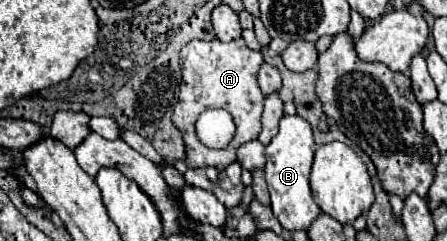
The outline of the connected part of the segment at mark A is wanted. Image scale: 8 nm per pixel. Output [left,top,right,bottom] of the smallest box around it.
[172,39,264,169]

